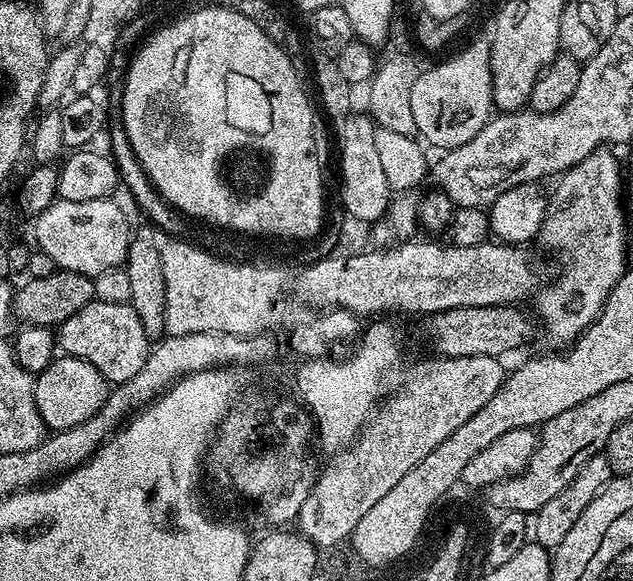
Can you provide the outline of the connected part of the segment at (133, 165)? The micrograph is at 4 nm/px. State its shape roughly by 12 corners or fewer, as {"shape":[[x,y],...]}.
{"shape":[[109,51],[103,84],[107,135],[120,182],[137,207],[169,237],[186,220],[141,168],[123,121],[131,62]]}

